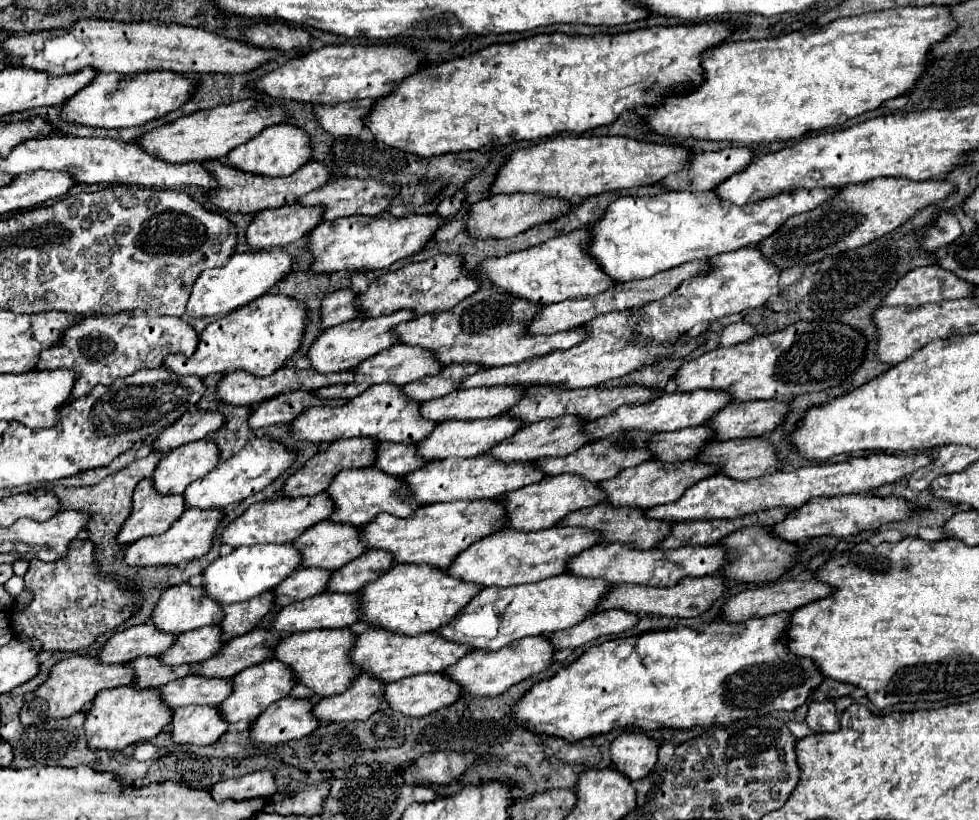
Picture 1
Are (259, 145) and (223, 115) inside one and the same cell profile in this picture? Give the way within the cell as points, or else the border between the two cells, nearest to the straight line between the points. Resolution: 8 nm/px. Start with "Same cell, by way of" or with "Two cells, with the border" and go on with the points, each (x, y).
Two cells, with the border (224, 161), (230, 150), (245, 144), (268, 126), (284, 122)

